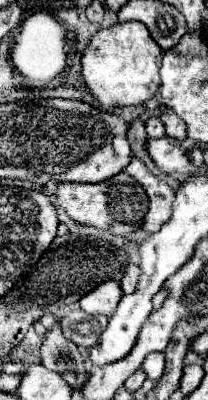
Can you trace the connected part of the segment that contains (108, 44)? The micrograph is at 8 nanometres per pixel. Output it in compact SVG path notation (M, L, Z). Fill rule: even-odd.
M116 23L90 37L82 55L82 77L94 99L106 109L142 105L158 91L160 61L162 51L142 23Z

